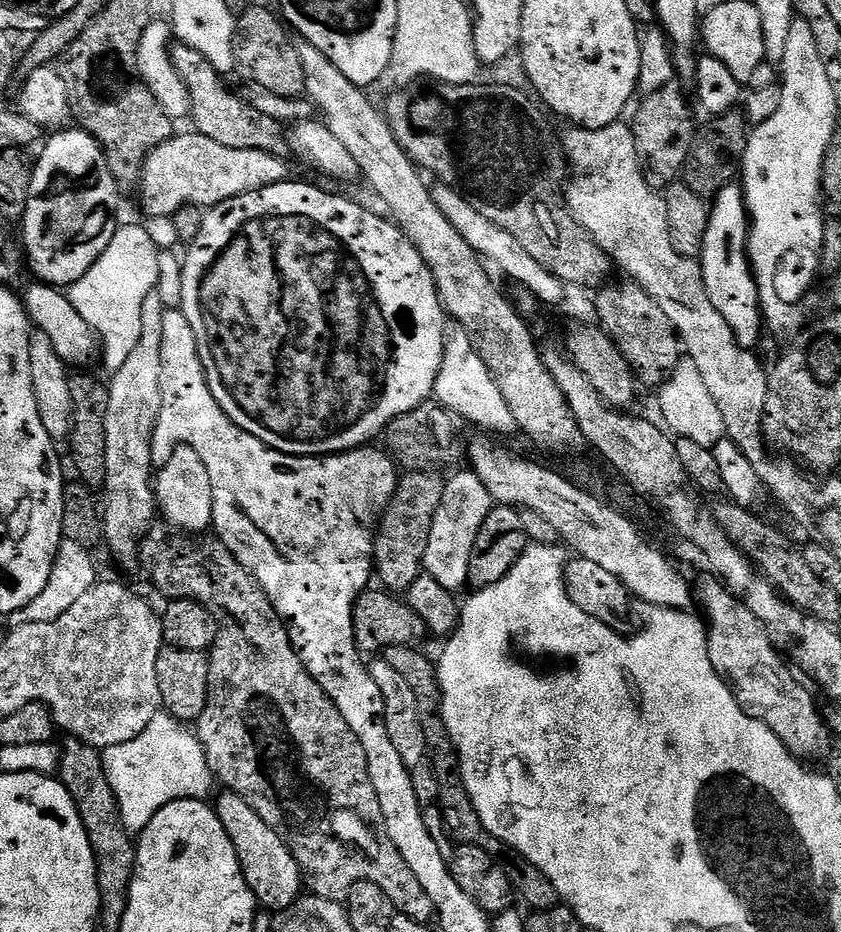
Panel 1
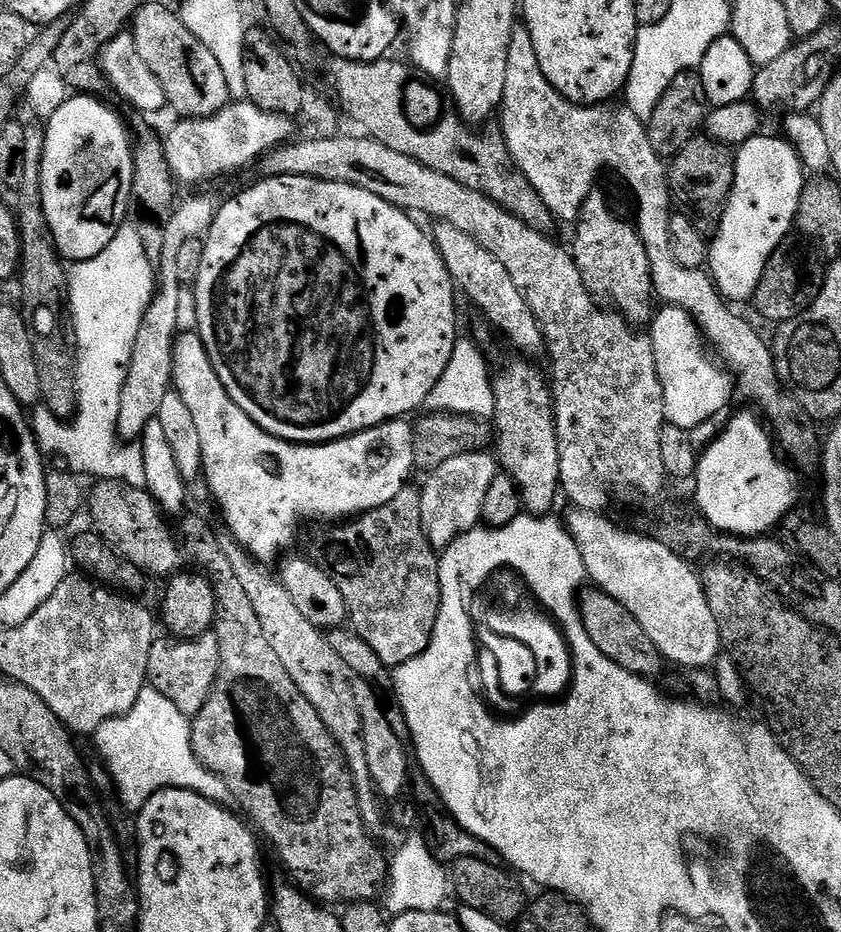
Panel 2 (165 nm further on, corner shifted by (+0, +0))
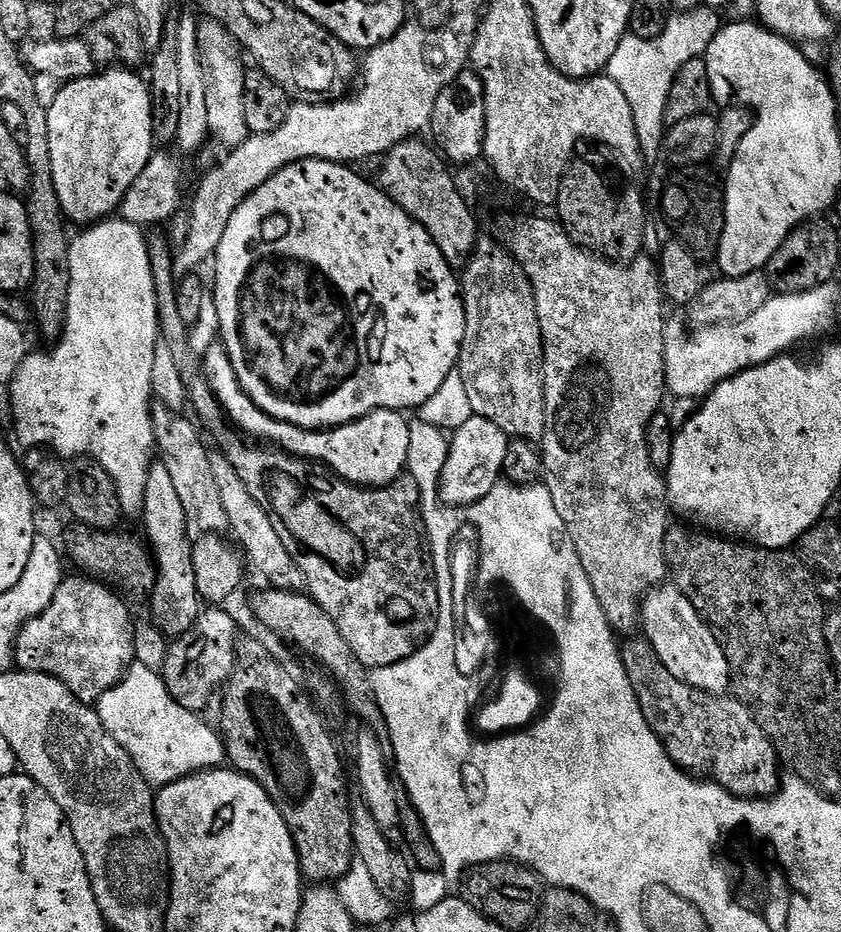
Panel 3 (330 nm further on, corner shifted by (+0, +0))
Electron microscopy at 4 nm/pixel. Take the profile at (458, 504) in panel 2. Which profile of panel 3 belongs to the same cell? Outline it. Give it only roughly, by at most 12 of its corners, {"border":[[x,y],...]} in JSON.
{"border":[[473,415],[450,436],[438,489],[465,508],[501,483],[509,439]]}

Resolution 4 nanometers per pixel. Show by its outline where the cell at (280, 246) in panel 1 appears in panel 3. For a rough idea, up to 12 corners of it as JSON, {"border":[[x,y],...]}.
{"border":[[348,164],[234,210],[219,339],[339,428],[457,371],[462,284]]}

